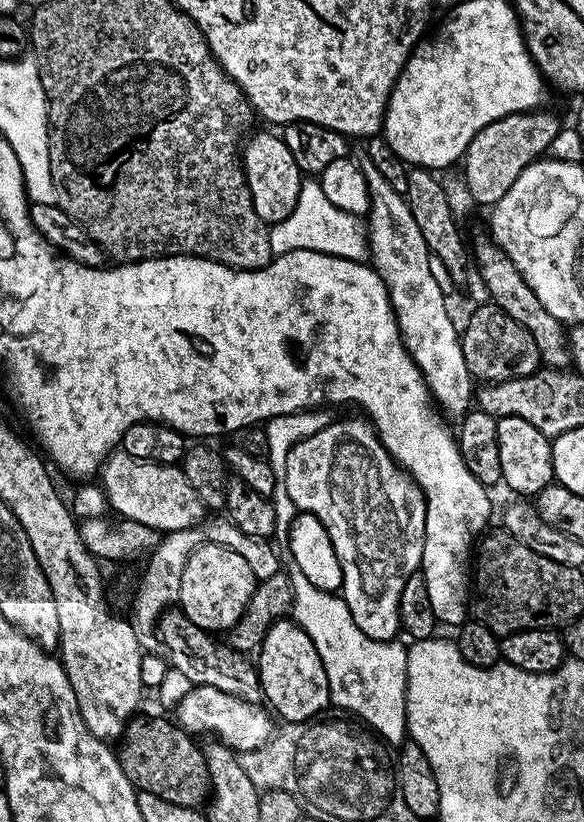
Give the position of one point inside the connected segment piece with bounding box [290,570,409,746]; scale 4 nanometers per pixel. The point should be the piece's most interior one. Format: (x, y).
(368, 677)

